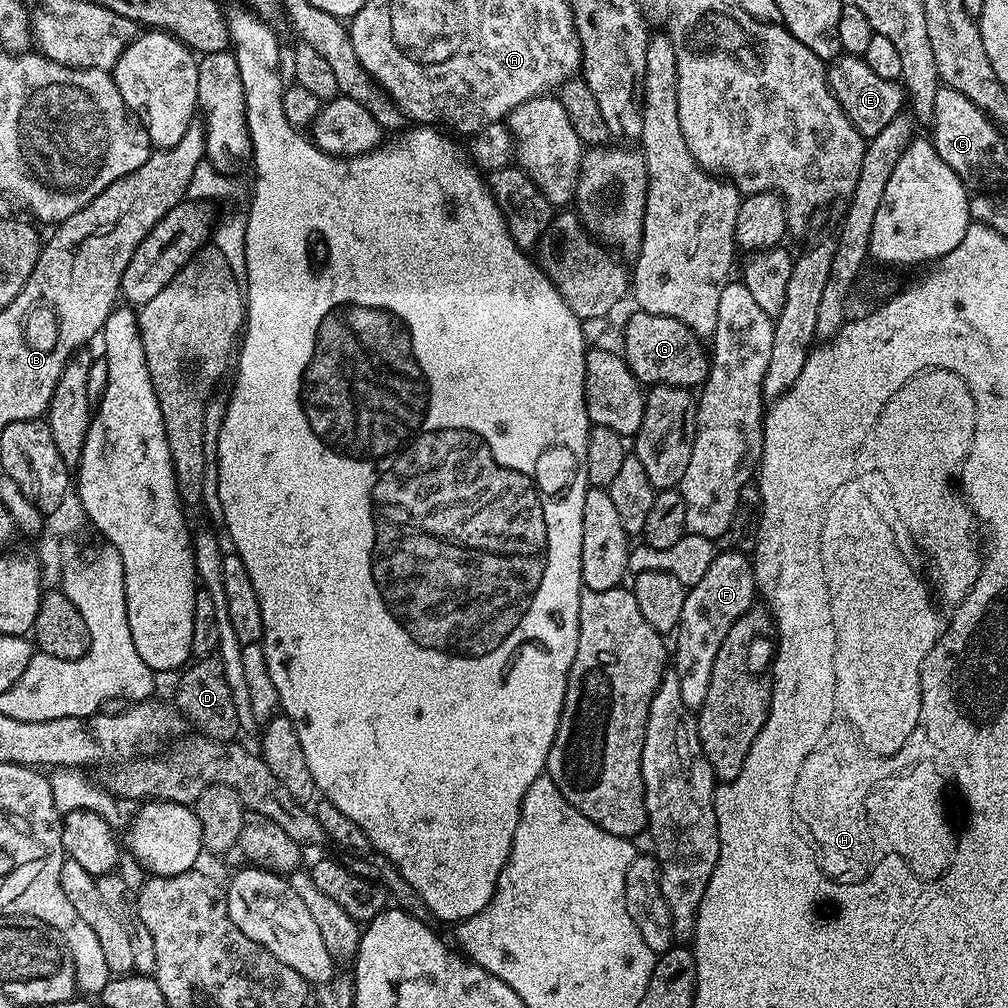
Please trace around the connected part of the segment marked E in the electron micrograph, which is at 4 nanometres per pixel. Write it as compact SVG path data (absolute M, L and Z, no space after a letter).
M841 54L827 65L828 85L834 98L842 106L844 113L854 122L854 126L866 138L881 132L896 116L901 115L906 104L906 92L897 81L878 78L863 58Z

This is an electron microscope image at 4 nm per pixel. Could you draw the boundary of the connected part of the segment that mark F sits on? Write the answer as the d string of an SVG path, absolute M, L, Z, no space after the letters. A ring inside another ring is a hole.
M735 550L717 551L714 562L702 582L691 585L682 606L680 626L674 633L676 639L676 664L678 687L682 690L682 702L693 710L698 710L706 702L706 690L710 690L710 674L714 658L718 658L718 646L730 634L730 626L746 614L757 599L756 575L752 561L745 553ZM753 599L753 600L752 600Z

